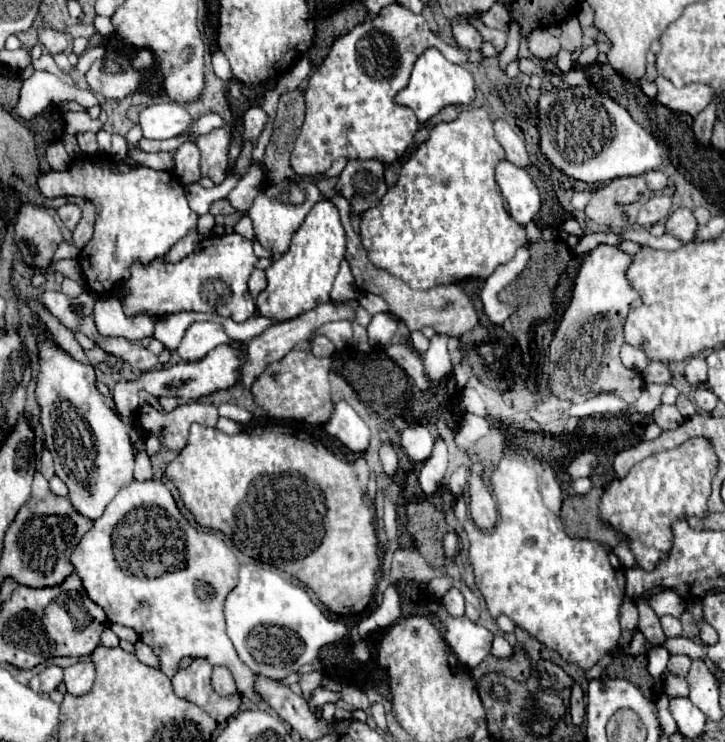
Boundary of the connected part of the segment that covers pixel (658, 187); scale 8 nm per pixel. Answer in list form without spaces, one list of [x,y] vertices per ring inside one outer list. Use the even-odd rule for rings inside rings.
[[[648,171],[644,177],[646,177],[646,183],[648,183],[650,191],[662,191],[662,189],[666,189],[668,179],[666,179],[666,175],[662,171]]]

